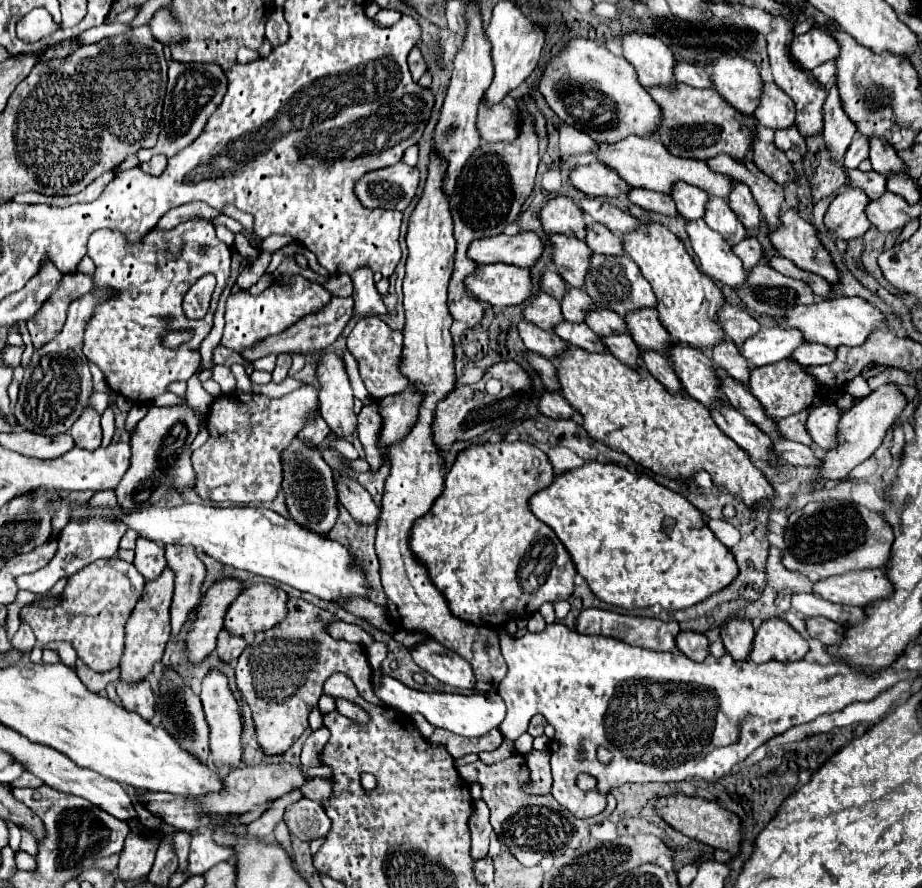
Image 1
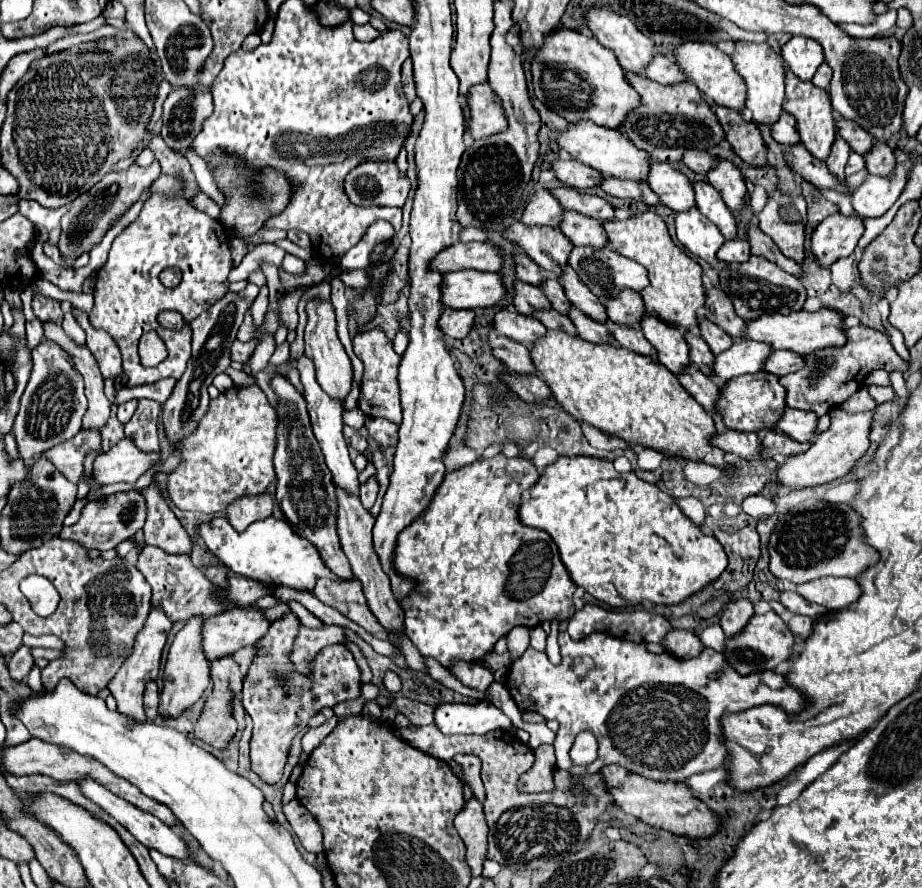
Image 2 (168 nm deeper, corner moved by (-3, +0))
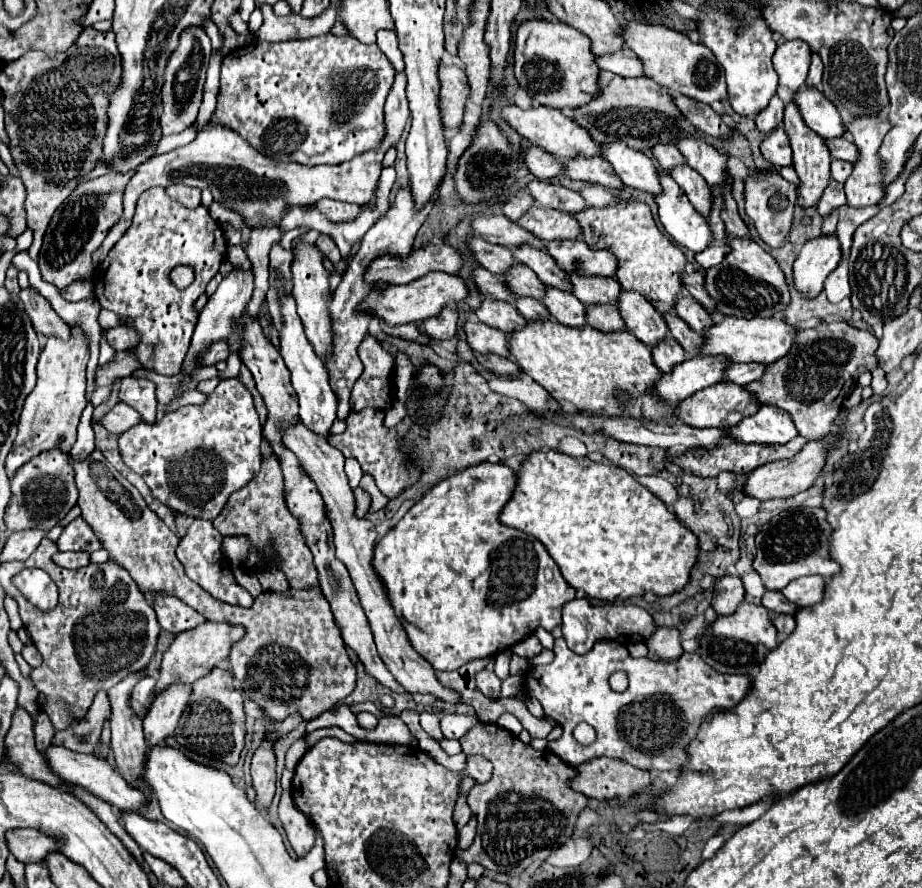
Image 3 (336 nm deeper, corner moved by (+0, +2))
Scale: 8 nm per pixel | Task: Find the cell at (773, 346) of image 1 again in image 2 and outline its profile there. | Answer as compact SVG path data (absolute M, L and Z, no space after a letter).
M736 340L728 350L714 356L712 378L716 382L728 382L736 376L754 374L764 366L764 360L772 354L768 344L754 340Z

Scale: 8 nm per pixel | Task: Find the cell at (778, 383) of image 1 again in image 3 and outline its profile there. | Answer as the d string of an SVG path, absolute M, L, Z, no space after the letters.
M719 382L713 384L697 394L693 394L693 398L685 398L685 402L677 404L677 418L683 422L687 422L689 426L697 426L697 428L733 428L737 426L743 418L757 414L761 408L759 400L751 394L747 394L745 386L739 386L735 382Z

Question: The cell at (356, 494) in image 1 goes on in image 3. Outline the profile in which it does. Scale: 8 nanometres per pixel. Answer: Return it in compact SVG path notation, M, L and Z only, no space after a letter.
M281 296L281 304L283 304L281 314L285 320L285 328L279 336L281 338L281 356L291 372L291 384L293 384L297 398L299 398L299 418L305 428L327 438L331 434L331 426L337 418L337 394L329 386L329 374L327 374L325 362L321 358L317 358L317 354L313 354L313 348L311 348L309 340L305 338L301 320L297 318L297 312L295 312L293 298Z

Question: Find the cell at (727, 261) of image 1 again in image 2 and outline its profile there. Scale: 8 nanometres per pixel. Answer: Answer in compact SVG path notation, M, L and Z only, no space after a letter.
M690 208L688 212L674 212L674 226L676 238L686 250L706 260L716 270L726 268L724 262L716 260L716 252L724 244L724 236L706 216L702 216L696 208Z

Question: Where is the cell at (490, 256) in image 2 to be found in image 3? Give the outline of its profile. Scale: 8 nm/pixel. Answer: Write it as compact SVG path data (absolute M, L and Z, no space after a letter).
M431 242L419 250L413 250L407 258L399 260L395 256L379 256L377 260L373 260L367 268L367 278L365 280L383 280L383 282L389 282L389 284L409 284L429 272L447 272L447 274L457 274L463 266L463 256L453 248L449 246L447 242Z

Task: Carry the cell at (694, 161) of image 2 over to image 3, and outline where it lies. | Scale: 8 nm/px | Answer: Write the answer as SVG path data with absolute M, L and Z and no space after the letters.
M675 144L655 146L655 148L653 148L653 156L657 158L659 166L661 166L661 168L667 168L667 170L671 170L673 166L683 166L683 164L687 164L687 162L685 162L685 156L679 152L679 148L677 148Z

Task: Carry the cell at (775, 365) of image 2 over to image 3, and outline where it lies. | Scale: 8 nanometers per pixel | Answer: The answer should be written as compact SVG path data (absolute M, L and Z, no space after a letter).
M749 362L749 364L731 364L731 368L727 370L727 378L729 382L737 382L741 386L761 378L765 374L767 366L759 364L759 362Z

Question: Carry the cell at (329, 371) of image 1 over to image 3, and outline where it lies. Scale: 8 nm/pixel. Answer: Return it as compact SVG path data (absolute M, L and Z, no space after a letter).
M299 242L291 272L293 272L293 298L297 302L297 314L303 322L305 336L319 358L329 358L333 354L333 322L329 314L331 292L329 292L329 272L323 268L323 254L319 252L319 248L307 242Z

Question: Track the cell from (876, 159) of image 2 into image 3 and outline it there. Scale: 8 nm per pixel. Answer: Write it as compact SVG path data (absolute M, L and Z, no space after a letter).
M845 138L827 140L827 146L829 146L833 158L847 160L847 162L857 162L857 158L859 158L859 148L857 148L853 142L845 140Z

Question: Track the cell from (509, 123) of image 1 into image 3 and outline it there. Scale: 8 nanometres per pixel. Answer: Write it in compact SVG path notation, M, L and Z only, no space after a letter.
M441 64L441 110L445 128L459 130L465 114L465 104L469 100L471 88L465 70L459 66Z

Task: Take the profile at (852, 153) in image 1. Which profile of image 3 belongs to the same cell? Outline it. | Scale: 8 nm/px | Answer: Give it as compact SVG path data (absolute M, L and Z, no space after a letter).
M833 160L831 162L831 178L837 182L845 182L847 176L851 174L851 170L853 170L853 164L849 164L845 160Z

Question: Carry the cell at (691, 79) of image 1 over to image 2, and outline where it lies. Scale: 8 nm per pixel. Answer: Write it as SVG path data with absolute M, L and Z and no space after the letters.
M662 54L652 56L652 60L648 62L648 68L644 68L644 76L660 84L678 84L686 80L680 68Z

